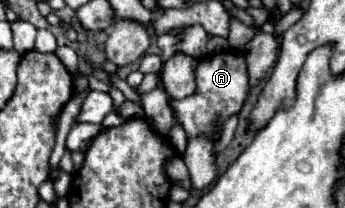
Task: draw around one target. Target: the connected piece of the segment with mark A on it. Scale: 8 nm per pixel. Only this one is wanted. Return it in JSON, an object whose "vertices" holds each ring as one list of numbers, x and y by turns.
{"vertices":[[234,49,214,53,198,61,198,65,194,67,194,77,196,77,196,91,180,101,170,99,170,107,174,111,176,121,186,131,188,139,194,139,198,135,210,135,212,141,218,141,224,121,240,113,246,101,246,95,250,91,246,59,240,51,234,51]]}

